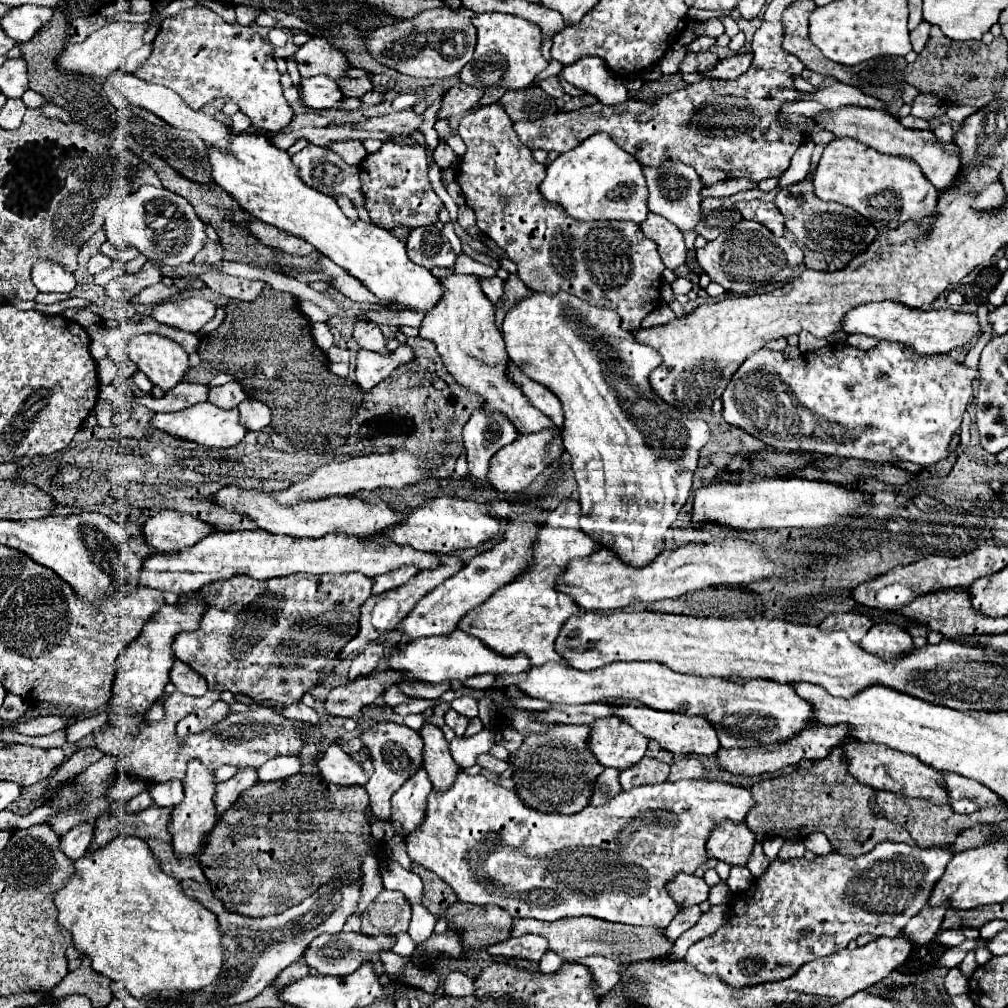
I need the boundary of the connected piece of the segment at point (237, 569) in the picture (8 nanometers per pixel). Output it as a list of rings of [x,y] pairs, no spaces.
[[[243,530],[243,532],[213,532],[199,544],[181,552],[157,552],[143,560],[139,570],[139,586],[149,586],[159,592],[173,592],[177,596],[197,592],[205,584],[229,580],[231,576],[251,576],[255,580],[269,580],[287,576],[293,572],[305,574],[349,574],[361,572],[367,578],[387,574],[401,566],[417,566],[419,570],[435,570],[439,558],[433,552],[419,552],[411,546],[395,544],[387,538],[357,540],[347,534],[327,534],[323,538],[293,538],[275,536],[265,530]]]

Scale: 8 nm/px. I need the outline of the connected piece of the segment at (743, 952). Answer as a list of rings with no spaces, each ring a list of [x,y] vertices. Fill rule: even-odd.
[[[881,842],[863,856],[831,852],[827,856],[817,856],[815,860],[775,858],[769,862],[763,876],[755,878],[745,892],[733,896],[729,920],[711,936],[695,942],[685,960],[705,976],[721,976],[727,988],[751,988],[763,982],[785,980],[803,964],[847,948],[847,944],[861,934],[897,936],[909,918],[919,914],[927,904],[951,858],[951,848],[921,848],[895,842]]]

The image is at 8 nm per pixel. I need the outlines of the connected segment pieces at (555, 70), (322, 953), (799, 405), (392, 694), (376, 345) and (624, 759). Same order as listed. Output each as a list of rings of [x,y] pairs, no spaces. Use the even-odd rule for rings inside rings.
[[[551,59],[548,63],[548,68],[543,70],[543,72],[537,75],[537,78],[534,80],[534,84],[538,84],[541,80],[548,78],[549,76],[555,76],[562,71],[563,66],[560,62]]]
[[[339,932],[339,934],[323,934],[317,936],[309,946],[307,952],[303,954],[303,962],[309,968],[315,968],[319,974],[331,974],[331,976],[345,976],[347,972],[355,972],[355,968],[359,968],[363,962],[373,962],[375,968],[383,974],[383,964],[379,962],[379,952],[381,950],[391,950],[391,946],[395,944],[393,936],[365,936],[365,934],[347,934],[347,932]]]
[[[883,340],[871,350],[859,350],[849,346],[847,342],[835,342],[835,346],[827,346],[821,350],[807,352],[805,356],[799,358],[785,358],[781,352],[771,352],[771,350],[759,350],[751,354],[741,368],[731,376],[721,400],[723,400],[723,416],[725,422],[733,426],[741,426],[755,438],[763,440],[771,448],[783,452],[783,450],[801,450],[801,452],[817,452],[825,456],[841,456],[841,458],[861,458],[861,460],[875,460],[875,462],[893,462],[893,460],[909,460],[919,466],[931,466],[939,460],[943,460],[949,452],[949,442],[955,434],[959,434],[961,428],[961,416],[969,404],[969,398],[973,394],[971,382],[975,378],[975,372],[971,368],[965,368],[963,364],[955,362],[949,354],[937,354],[937,356],[915,356],[913,352],[907,352],[903,344]]]
[[[393,686],[393,688],[389,688],[385,694],[383,694],[383,704],[387,704],[387,706],[397,706],[397,704],[403,704],[403,702],[411,702],[411,700],[415,700],[415,698],[409,698],[409,696],[403,696],[403,692],[399,690],[399,686]]]
[[[365,320],[357,322],[357,324],[355,324],[355,330],[353,330],[353,338],[355,338],[357,344],[359,344],[361,348],[365,348],[365,350],[375,350],[375,352],[379,352],[379,354],[391,354],[391,352],[387,350],[387,340],[385,340],[385,336],[381,334],[381,330],[379,330],[377,324],[371,326],[371,322],[365,322]]]
[[[617,716],[601,718],[589,728],[587,748],[603,766],[623,770],[645,756],[647,738],[641,732],[635,732],[625,720],[619,720]]]

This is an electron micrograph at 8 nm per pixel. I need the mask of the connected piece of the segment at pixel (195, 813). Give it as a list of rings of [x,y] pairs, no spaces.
[[[199,760],[187,762],[187,774],[183,778],[183,788],[185,788],[185,798],[181,804],[177,804],[171,812],[171,836],[173,836],[173,850],[177,858],[183,856],[195,856],[201,846],[203,846],[203,836],[215,826],[217,822],[217,812],[215,812],[215,772],[209,768],[203,768]]]

